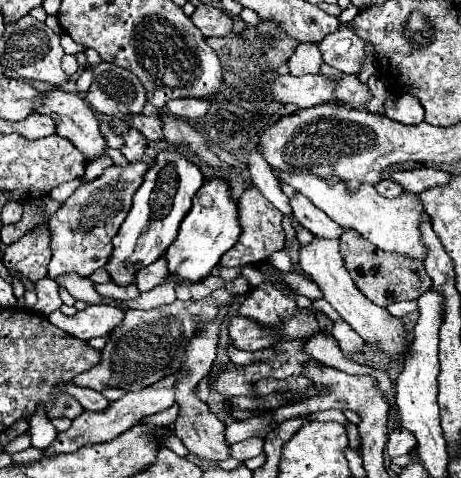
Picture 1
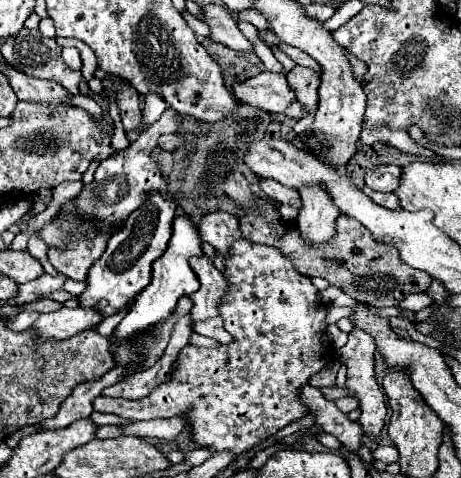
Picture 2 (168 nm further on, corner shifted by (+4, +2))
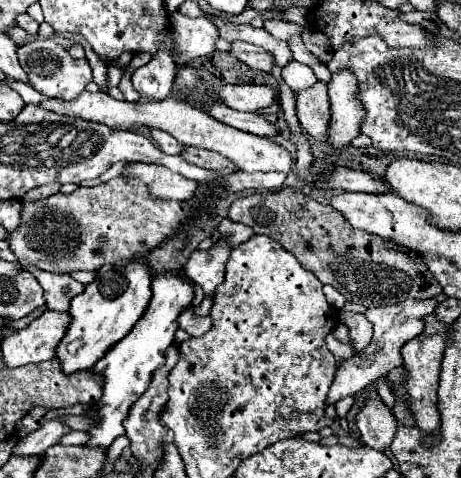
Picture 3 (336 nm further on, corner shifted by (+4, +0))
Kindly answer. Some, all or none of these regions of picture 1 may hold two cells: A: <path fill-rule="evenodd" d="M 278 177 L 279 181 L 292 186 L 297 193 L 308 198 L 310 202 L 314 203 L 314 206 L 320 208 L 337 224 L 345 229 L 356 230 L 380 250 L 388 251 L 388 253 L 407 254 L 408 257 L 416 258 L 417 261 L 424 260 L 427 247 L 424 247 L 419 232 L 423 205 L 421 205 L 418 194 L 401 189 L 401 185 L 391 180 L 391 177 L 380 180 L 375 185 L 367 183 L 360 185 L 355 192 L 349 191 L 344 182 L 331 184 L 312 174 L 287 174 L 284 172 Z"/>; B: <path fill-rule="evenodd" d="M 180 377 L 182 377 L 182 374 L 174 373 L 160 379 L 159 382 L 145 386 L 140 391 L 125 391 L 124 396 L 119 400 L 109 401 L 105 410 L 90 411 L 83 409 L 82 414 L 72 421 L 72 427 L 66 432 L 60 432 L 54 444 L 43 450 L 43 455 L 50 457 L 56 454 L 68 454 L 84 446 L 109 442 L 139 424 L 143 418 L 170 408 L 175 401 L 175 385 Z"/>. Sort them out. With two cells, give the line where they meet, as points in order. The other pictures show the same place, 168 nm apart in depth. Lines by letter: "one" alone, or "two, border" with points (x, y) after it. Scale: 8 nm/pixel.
A: two, border (375, 185), (375, 189), (386, 197), (396, 197), (403, 190)
B: one

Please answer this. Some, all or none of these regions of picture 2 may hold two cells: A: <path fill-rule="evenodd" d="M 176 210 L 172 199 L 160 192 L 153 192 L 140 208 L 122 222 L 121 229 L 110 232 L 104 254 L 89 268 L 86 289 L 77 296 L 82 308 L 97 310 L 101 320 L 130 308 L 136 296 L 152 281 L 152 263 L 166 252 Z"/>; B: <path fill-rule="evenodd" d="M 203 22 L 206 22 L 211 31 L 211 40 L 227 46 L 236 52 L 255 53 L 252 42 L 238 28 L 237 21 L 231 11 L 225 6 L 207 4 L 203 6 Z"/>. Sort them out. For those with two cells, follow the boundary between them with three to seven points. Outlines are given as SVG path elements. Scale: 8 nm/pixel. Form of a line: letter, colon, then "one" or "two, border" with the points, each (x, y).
A: one
B: one

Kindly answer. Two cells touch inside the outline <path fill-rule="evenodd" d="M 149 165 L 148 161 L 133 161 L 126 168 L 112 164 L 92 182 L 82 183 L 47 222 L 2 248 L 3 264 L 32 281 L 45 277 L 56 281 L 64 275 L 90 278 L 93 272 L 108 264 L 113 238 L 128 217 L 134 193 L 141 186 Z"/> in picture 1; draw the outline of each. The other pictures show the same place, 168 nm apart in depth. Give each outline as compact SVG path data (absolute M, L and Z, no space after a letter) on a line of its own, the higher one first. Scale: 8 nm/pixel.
M133 161L126 168L112 164L92 182L82 183L59 210L47 221L51 228L52 257L46 278L56 281L64 275L90 278L97 269L106 267L112 256L113 238L118 234L132 207L134 193L143 182L150 162Z
M40 223L16 242L2 248L3 264L32 281L45 278L52 257L50 236L48 223Z

